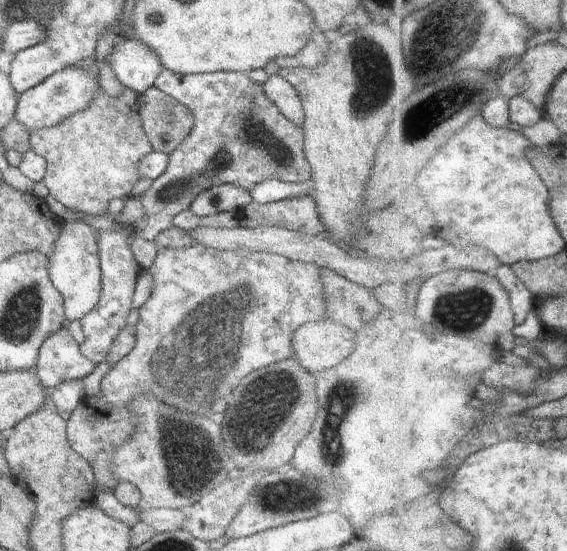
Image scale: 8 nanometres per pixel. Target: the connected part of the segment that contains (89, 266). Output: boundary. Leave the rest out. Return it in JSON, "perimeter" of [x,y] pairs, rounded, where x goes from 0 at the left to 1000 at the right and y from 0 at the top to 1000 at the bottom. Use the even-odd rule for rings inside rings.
{"perimeter":[[[148,403],[111,405],[111,417],[97,441],[93,461],[85,465],[86,501],[99,525],[109,534],[115,574],[127,581],[148,575],[173,554],[180,535],[178,485],[171,419]]]}

